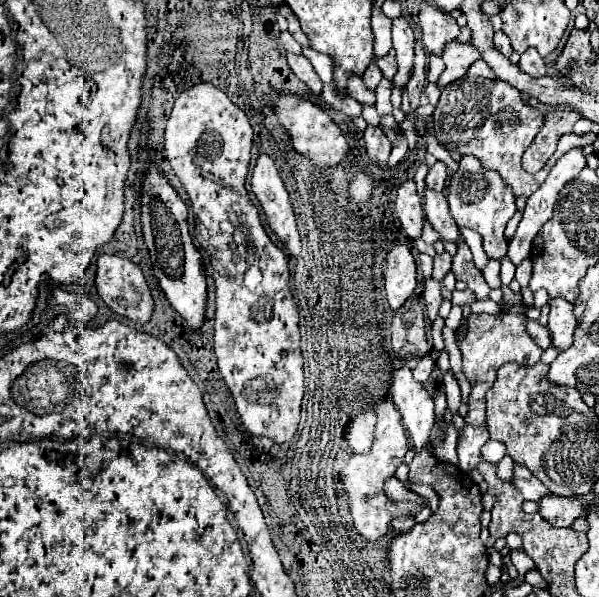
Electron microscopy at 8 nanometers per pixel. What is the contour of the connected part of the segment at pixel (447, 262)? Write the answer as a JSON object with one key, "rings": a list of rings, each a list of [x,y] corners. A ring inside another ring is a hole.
{"rings":[[[445,251],[443,255],[435,255],[433,261],[435,261],[433,263],[433,279],[441,281],[449,273],[449,269],[451,269],[451,255]]]}

